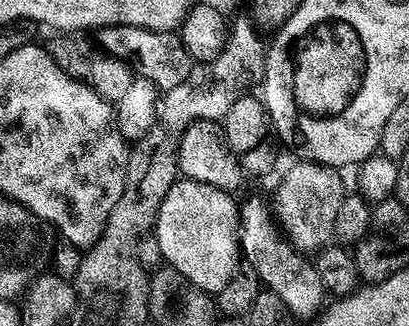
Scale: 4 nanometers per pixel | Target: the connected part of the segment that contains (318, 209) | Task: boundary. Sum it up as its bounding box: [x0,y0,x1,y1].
[274,162,345,254]

